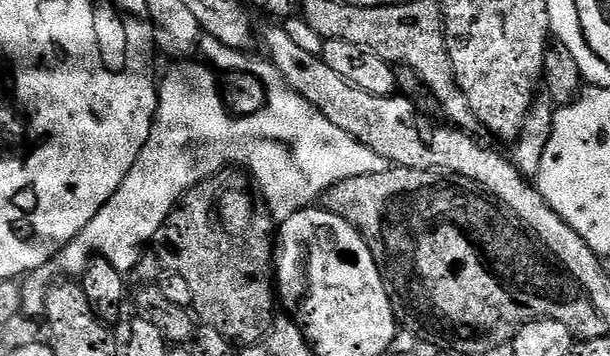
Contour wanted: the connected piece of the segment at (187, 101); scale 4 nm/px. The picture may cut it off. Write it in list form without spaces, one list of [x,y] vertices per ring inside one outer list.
[[[207,34],[203,35],[199,42],[198,54],[216,68],[217,73],[248,71],[252,76],[256,76],[265,86],[266,105],[260,112],[247,118],[232,116],[222,102],[220,82],[216,74],[214,78],[208,67],[201,66],[200,63],[194,62],[195,60],[175,61],[171,65],[174,67],[163,76],[162,82],[160,78],[157,83],[158,107],[154,113],[150,135],[136,164],[132,164],[132,172],[128,172],[128,176],[124,176],[124,184],[116,188],[116,196],[112,196],[112,200],[108,200],[108,204],[104,204],[104,208],[96,212],[92,224],[88,224],[84,232],[76,235],[59,257],[32,271],[21,283],[22,314],[25,317],[41,319],[46,312],[46,291],[52,283],[65,278],[77,279],[85,273],[90,260],[95,256],[112,264],[123,276],[129,275],[135,264],[141,260],[144,251],[154,241],[156,232],[160,232],[164,220],[168,220],[168,216],[183,196],[205,178],[223,173],[227,168],[241,168],[248,172],[262,197],[266,199],[266,207],[269,208],[271,216],[276,220],[287,214],[295,214],[313,207],[326,191],[352,176],[364,176],[387,170],[388,163],[376,152],[372,152],[372,148],[360,144],[355,138],[348,136],[348,132],[340,132],[340,128],[336,128],[336,124],[327,120],[315,106],[303,102],[302,97],[284,80],[284,74],[265,55],[232,49]]]

